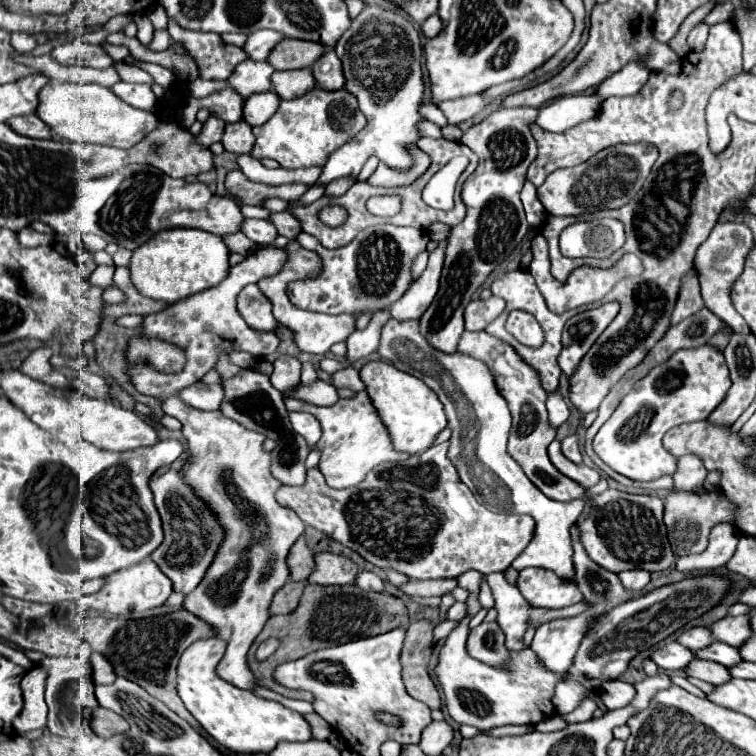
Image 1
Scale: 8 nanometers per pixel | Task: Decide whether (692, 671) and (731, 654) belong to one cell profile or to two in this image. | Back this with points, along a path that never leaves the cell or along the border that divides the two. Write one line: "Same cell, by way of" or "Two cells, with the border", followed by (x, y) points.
Two cells, with the border (696, 658), (705, 661), (712, 661), (713, 663), (721, 664), (729, 668)

